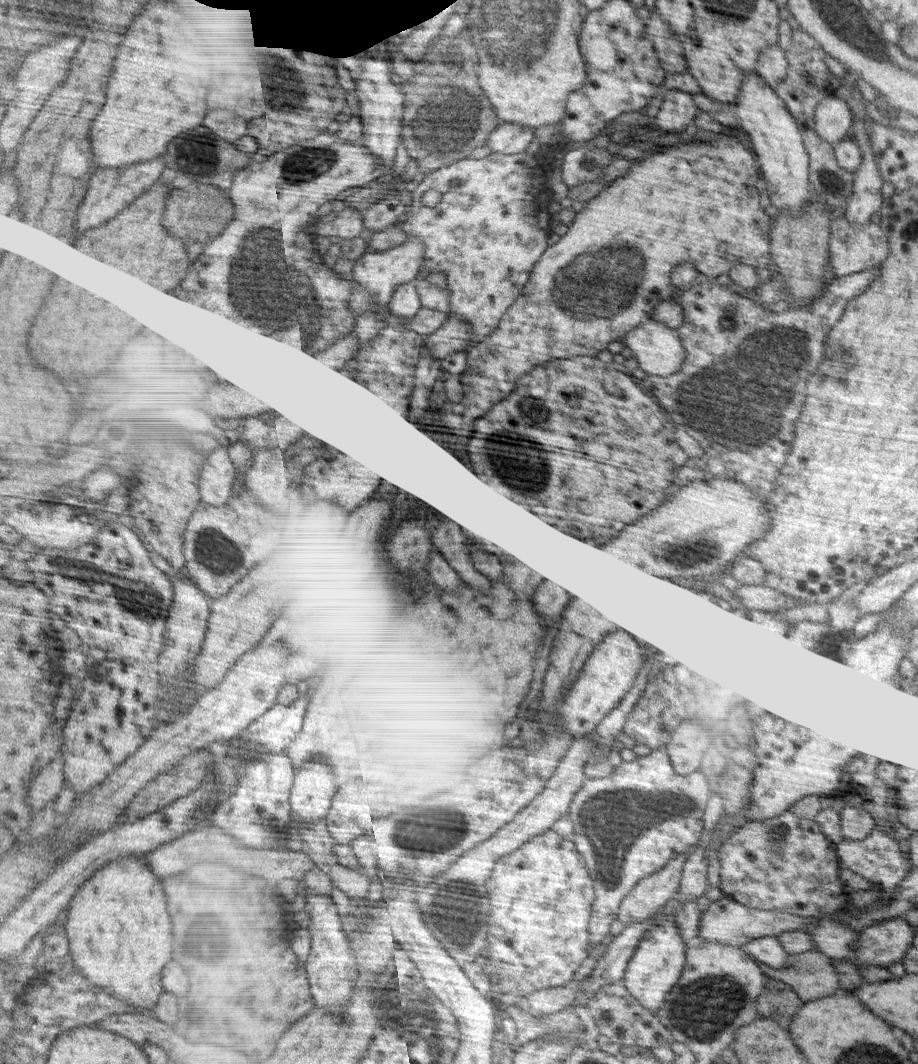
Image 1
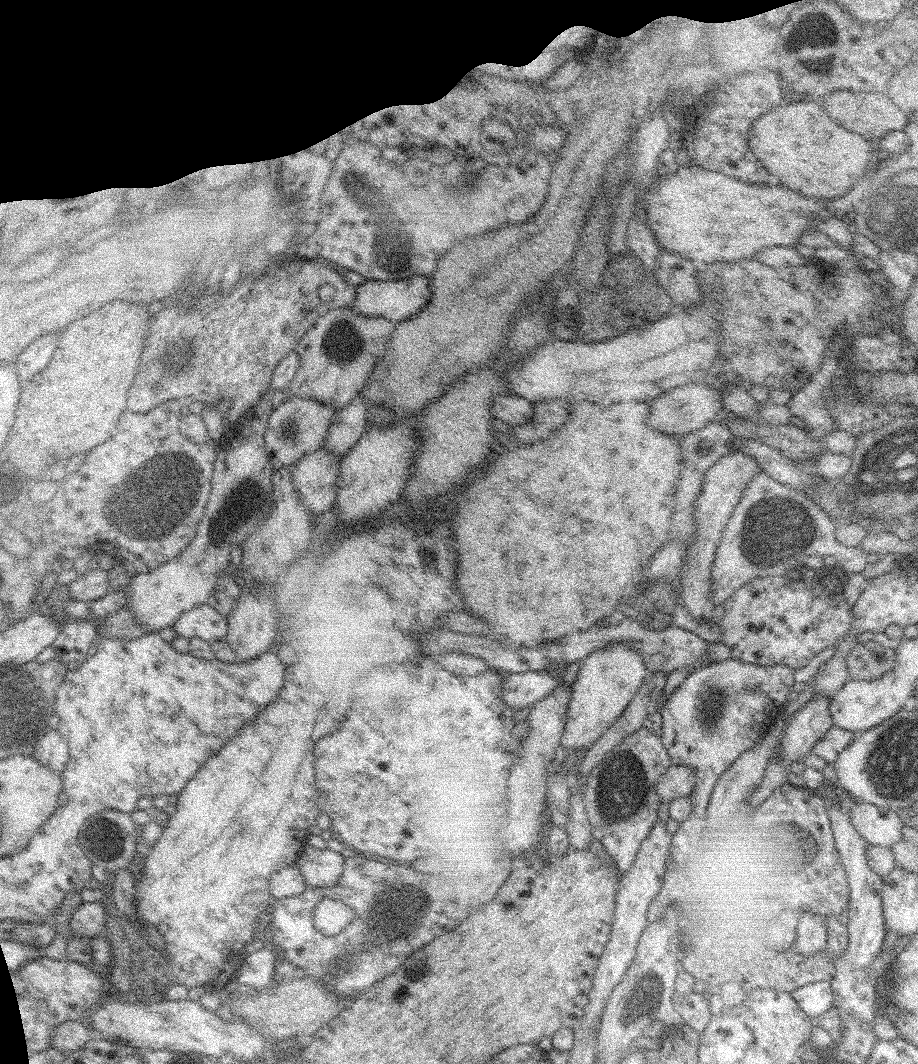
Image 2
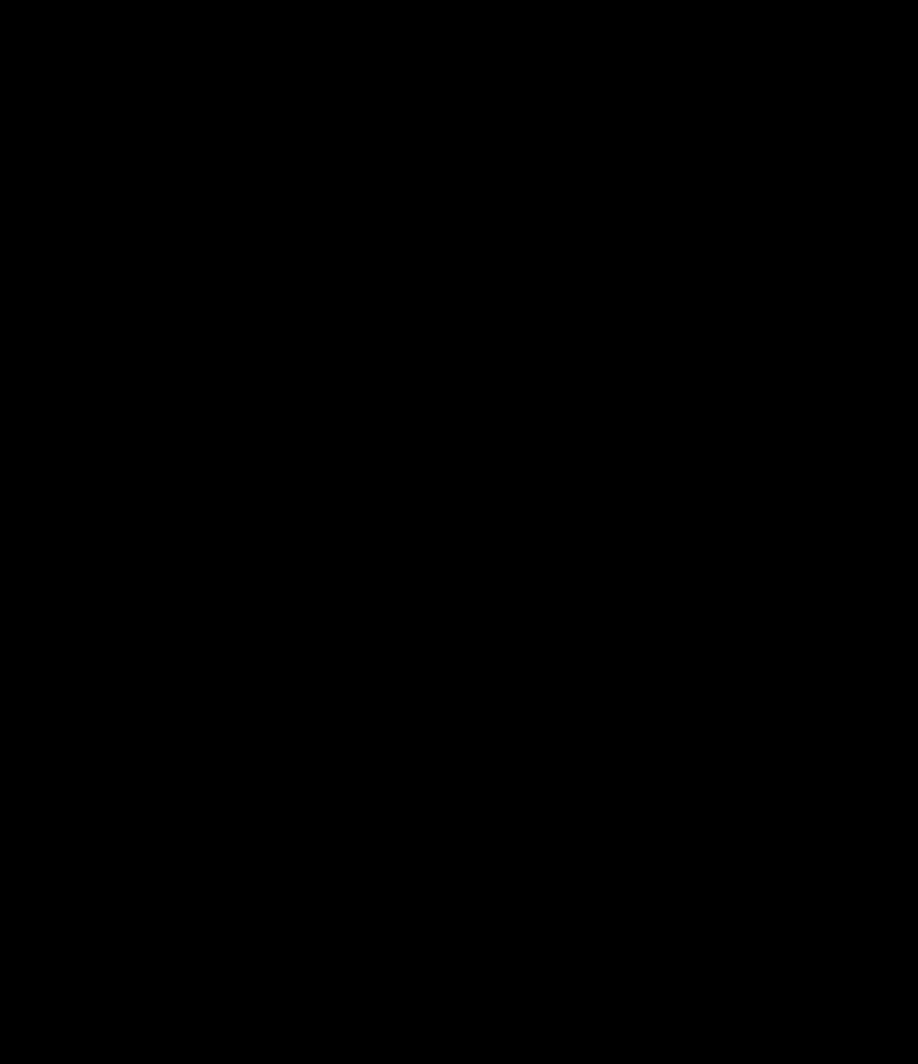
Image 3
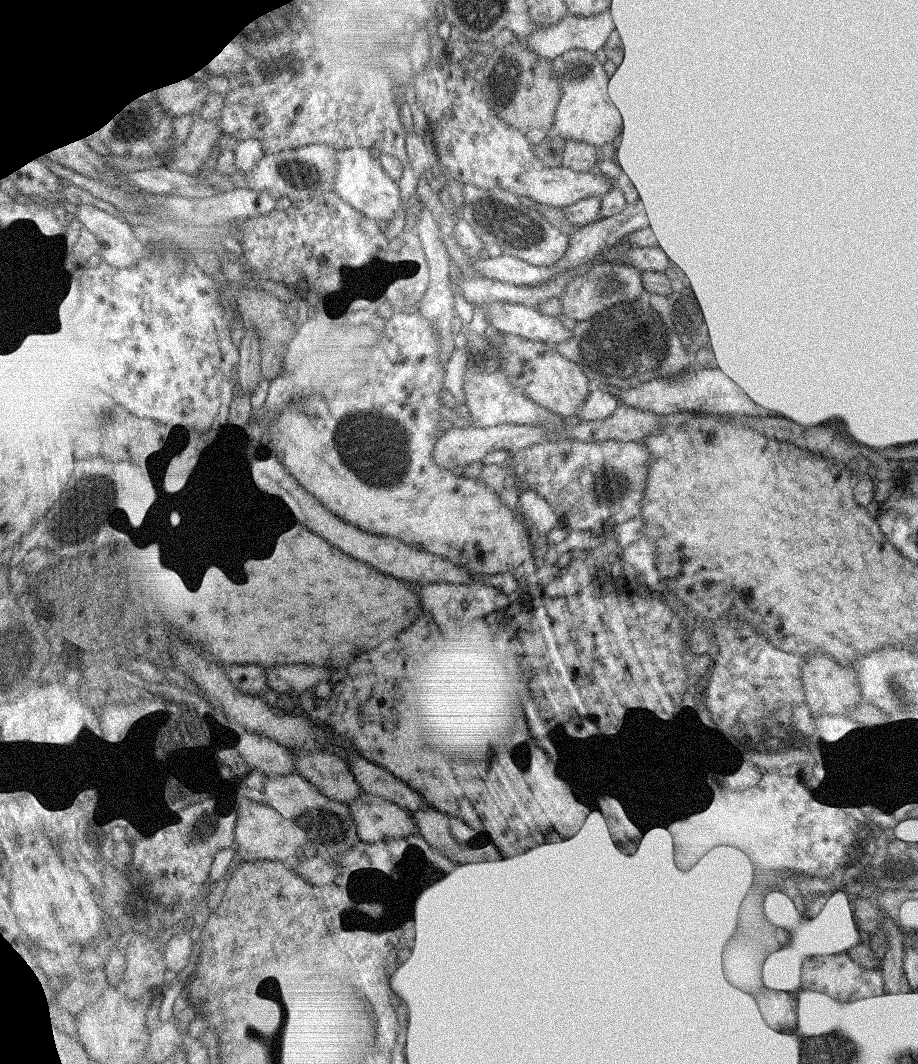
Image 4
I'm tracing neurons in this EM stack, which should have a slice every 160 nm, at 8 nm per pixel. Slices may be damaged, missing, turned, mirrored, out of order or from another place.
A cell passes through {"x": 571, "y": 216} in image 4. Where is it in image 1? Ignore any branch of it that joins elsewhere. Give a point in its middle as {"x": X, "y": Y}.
{"x": 766, "y": 951}

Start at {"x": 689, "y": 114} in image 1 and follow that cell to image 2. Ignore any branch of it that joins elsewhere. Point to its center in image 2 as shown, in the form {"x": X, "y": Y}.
{"x": 87, "y": 922}

